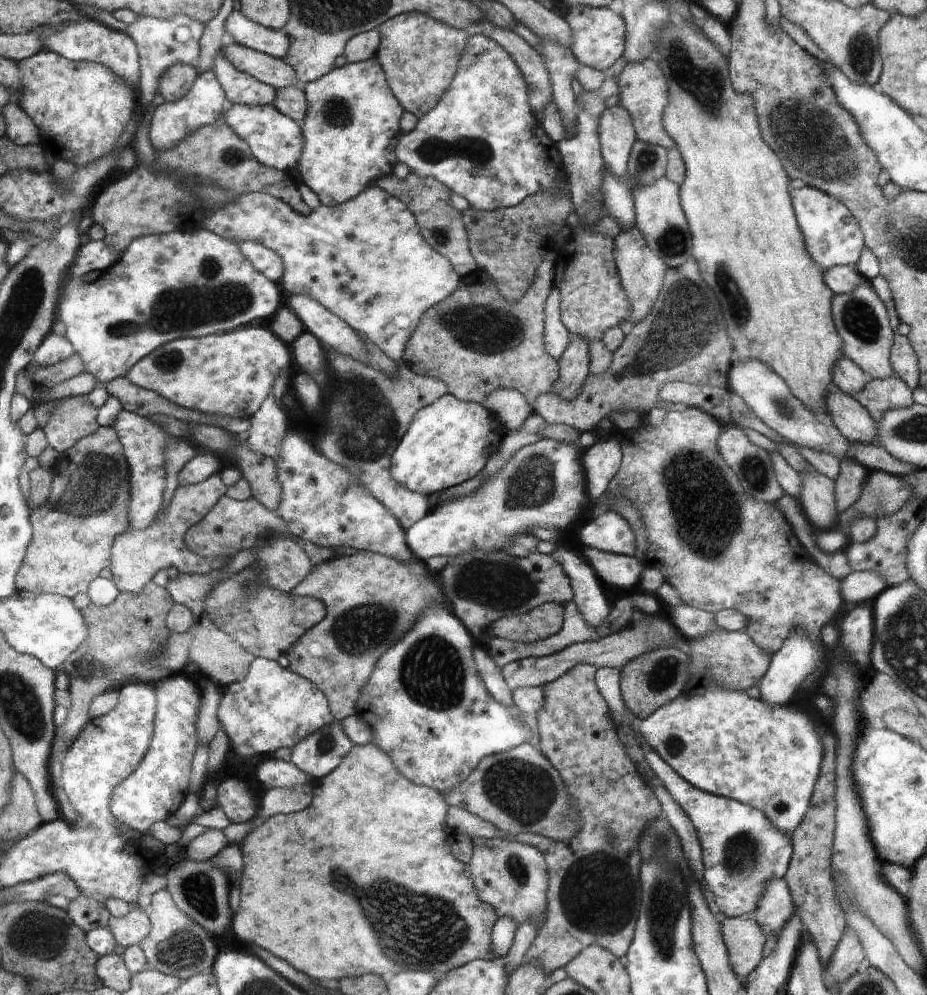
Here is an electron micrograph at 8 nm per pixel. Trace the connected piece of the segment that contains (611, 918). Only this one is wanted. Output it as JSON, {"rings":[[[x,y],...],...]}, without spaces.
{"rings":[[[578,663],[555,681],[542,685],[545,704],[536,714],[535,732],[541,740],[541,753],[557,767],[569,794],[573,796],[573,806],[581,815],[581,830],[568,842],[532,833],[519,834],[521,843],[535,846],[545,855],[549,873],[548,914],[538,927],[537,937],[528,947],[523,962],[540,963],[550,975],[554,970],[562,970],[562,966],[568,965],[590,945],[605,947],[619,959],[623,959],[632,948],[643,899],[640,840],[649,824],[662,814],[661,802],[641,778],[623,742],[614,732],[614,726],[608,722],[611,716],[608,716],[608,706],[598,692],[594,674],[594,665]]]}

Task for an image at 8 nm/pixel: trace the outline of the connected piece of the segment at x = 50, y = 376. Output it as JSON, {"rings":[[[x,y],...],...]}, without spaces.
{"rings":[[[80,353],[55,365],[40,366],[30,363],[18,377],[17,392],[28,397],[35,408],[53,388],[87,371],[88,367]]]}

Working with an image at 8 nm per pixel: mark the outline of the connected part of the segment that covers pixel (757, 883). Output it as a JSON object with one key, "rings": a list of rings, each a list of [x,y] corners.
{"rings":[[[629,710],[624,714],[631,720],[643,744],[647,765],[696,828],[702,847],[703,882],[712,891],[713,907],[727,917],[752,915],[763,893],[764,883],[776,877],[783,878],[790,866],[793,853],[791,836],[779,829],[763,810],[733,798],[710,794],[686,782],[655,750],[645,744],[635,716]]]}

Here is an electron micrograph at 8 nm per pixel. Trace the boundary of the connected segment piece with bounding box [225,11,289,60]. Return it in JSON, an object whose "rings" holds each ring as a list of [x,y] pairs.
{"rings":[[[233,11],[225,22],[227,40],[261,53],[282,59],[289,49],[289,40],[282,29],[266,28],[250,20],[242,11]]]}

